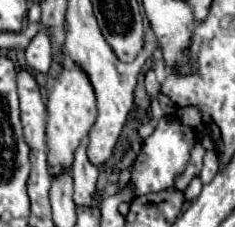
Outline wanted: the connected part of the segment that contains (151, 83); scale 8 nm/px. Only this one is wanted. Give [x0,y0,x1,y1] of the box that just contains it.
[144,69,160,100]

